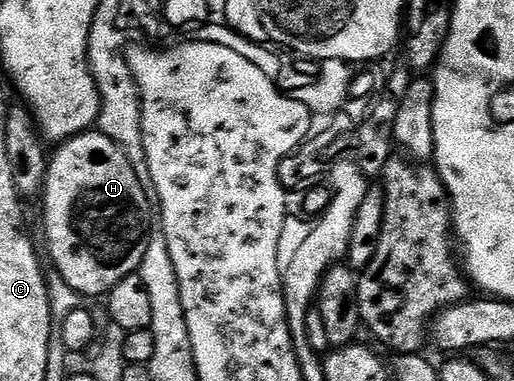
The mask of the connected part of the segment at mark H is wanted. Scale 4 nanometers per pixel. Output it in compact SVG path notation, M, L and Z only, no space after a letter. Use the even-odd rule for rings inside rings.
M97 130L81 132L79 136L73 136L71 140L61 141L55 148L58 149L55 152L53 149L46 166L46 183L40 197L40 205L42 204L43 210L46 211L47 230L62 236L62 241L54 240L51 242L50 256L54 259L54 264L58 267L58 272L62 275L63 282L72 291L79 292L82 296L99 296L99 298L102 298L114 289L116 282L135 275L140 265L142 265L144 250L148 250L148 238L150 237L150 225L152 223L150 200L146 197L149 196L148 190L144 186L140 186L140 178L136 178L136 170L132 170L132 162L128 162L124 150L120 150L120 146L116 146L116 142L112 142L112 138L108 138L103 132Z

